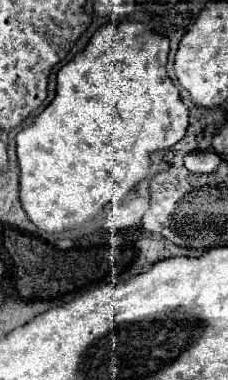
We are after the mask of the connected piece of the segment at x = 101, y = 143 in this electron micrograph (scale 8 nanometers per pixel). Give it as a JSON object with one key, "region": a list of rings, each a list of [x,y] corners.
{"region":[[[121,21],[105,24],[91,36],[89,44],[85,46],[83,52],[79,52],[71,62],[67,62],[59,72],[57,72],[57,94],[53,98],[53,102],[37,116],[37,120],[29,126],[23,128],[17,134],[17,164],[21,170],[19,176],[19,200],[23,210],[27,212],[29,220],[43,232],[49,234],[59,234],[65,230],[73,230],[79,228],[83,224],[87,224],[89,220],[93,220],[107,204],[111,202],[121,202],[143,178],[147,178],[149,170],[151,170],[151,152],[161,150],[161,148],[169,148],[173,144],[177,144],[189,124],[189,112],[187,106],[181,102],[179,98],[179,90],[173,86],[171,78],[167,76],[167,54],[169,54],[169,40],[165,36],[157,36],[151,30],[147,30],[143,24],[139,22]]]}

